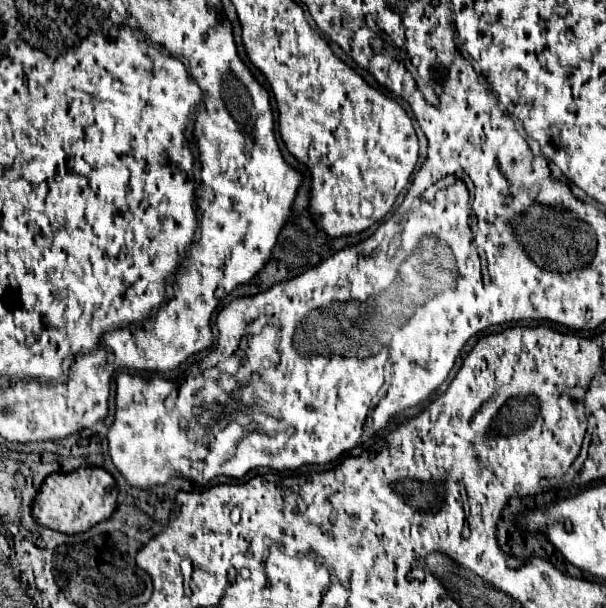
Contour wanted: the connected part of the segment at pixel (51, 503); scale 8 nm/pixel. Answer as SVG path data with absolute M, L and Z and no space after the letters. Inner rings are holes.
M85 466L67 474L51 474L41 486L37 500L33 502L33 516L41 526L47 526L55 532L83 532L111 518L117 508L117 494L119 490L115 478L99 466Z

